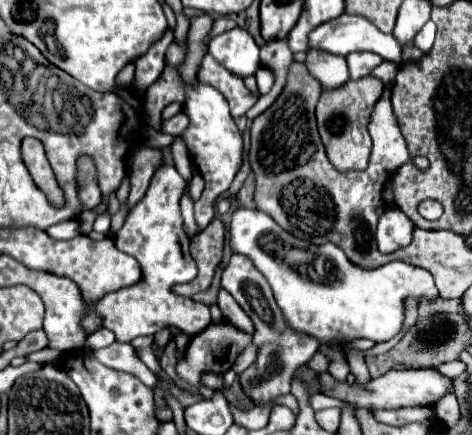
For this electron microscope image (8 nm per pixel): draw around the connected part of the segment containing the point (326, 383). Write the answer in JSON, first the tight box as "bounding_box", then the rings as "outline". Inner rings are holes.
{"bounding_box":[319,370,453,408],"outline":[[[401,370],[401,372],[387,372],[379,378],[369,380],[367,384],[347,384],[347,382],[337,382],[329,372],[319,374],[319,392],[333,396],[337,400],[347,402],[353,408],[405,408],[405,406],[433,406],[449,388],[453,386],[451,378],[441,376],[435,370]]]}

